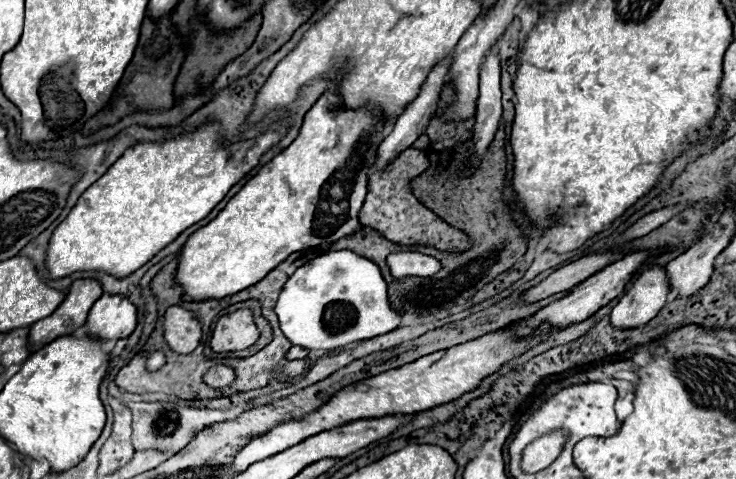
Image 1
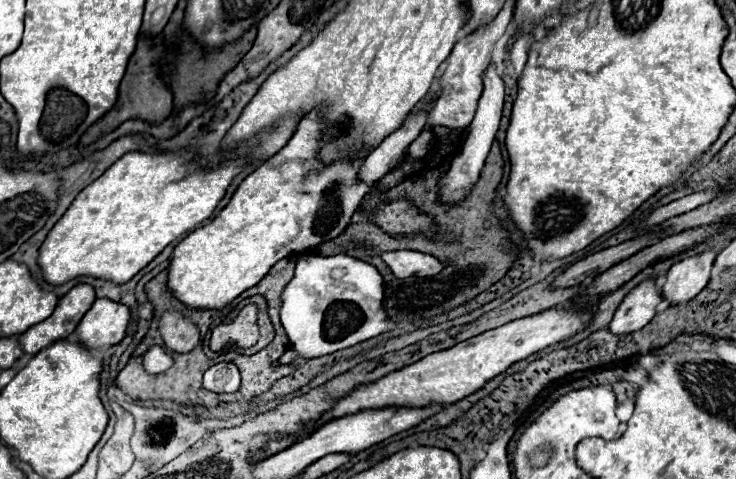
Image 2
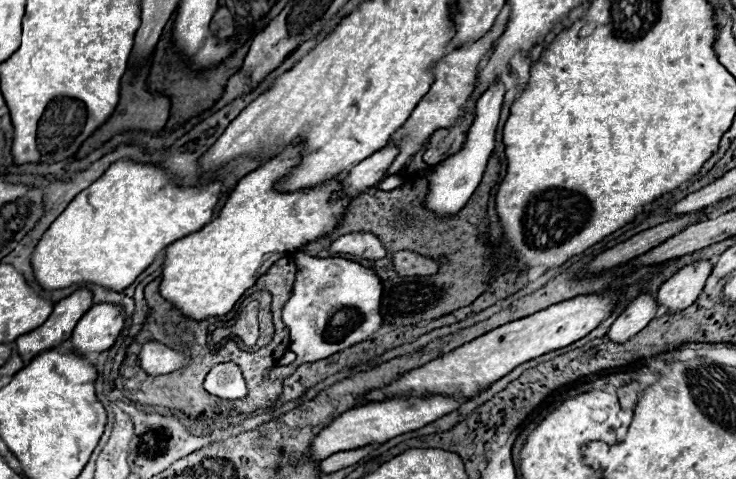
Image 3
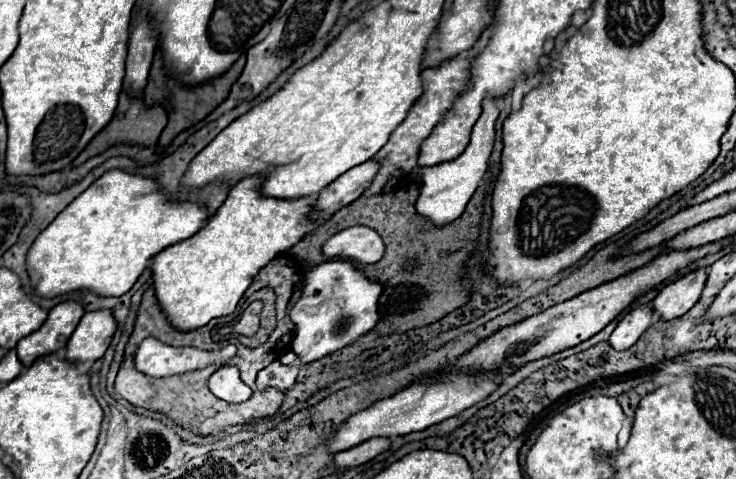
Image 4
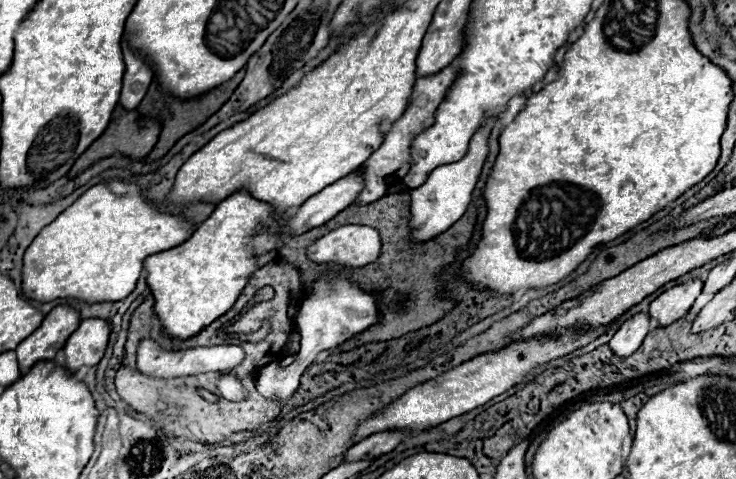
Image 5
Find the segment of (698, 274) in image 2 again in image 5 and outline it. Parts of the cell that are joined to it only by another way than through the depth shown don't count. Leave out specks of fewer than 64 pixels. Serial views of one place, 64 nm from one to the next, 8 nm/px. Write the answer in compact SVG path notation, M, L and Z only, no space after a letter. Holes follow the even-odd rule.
M694 278L690 282L682 282L674 288L668 288L650 304L650 318L656 318L660 326L668 326L680 320L700 296L702 286L704 282L700 278Z

